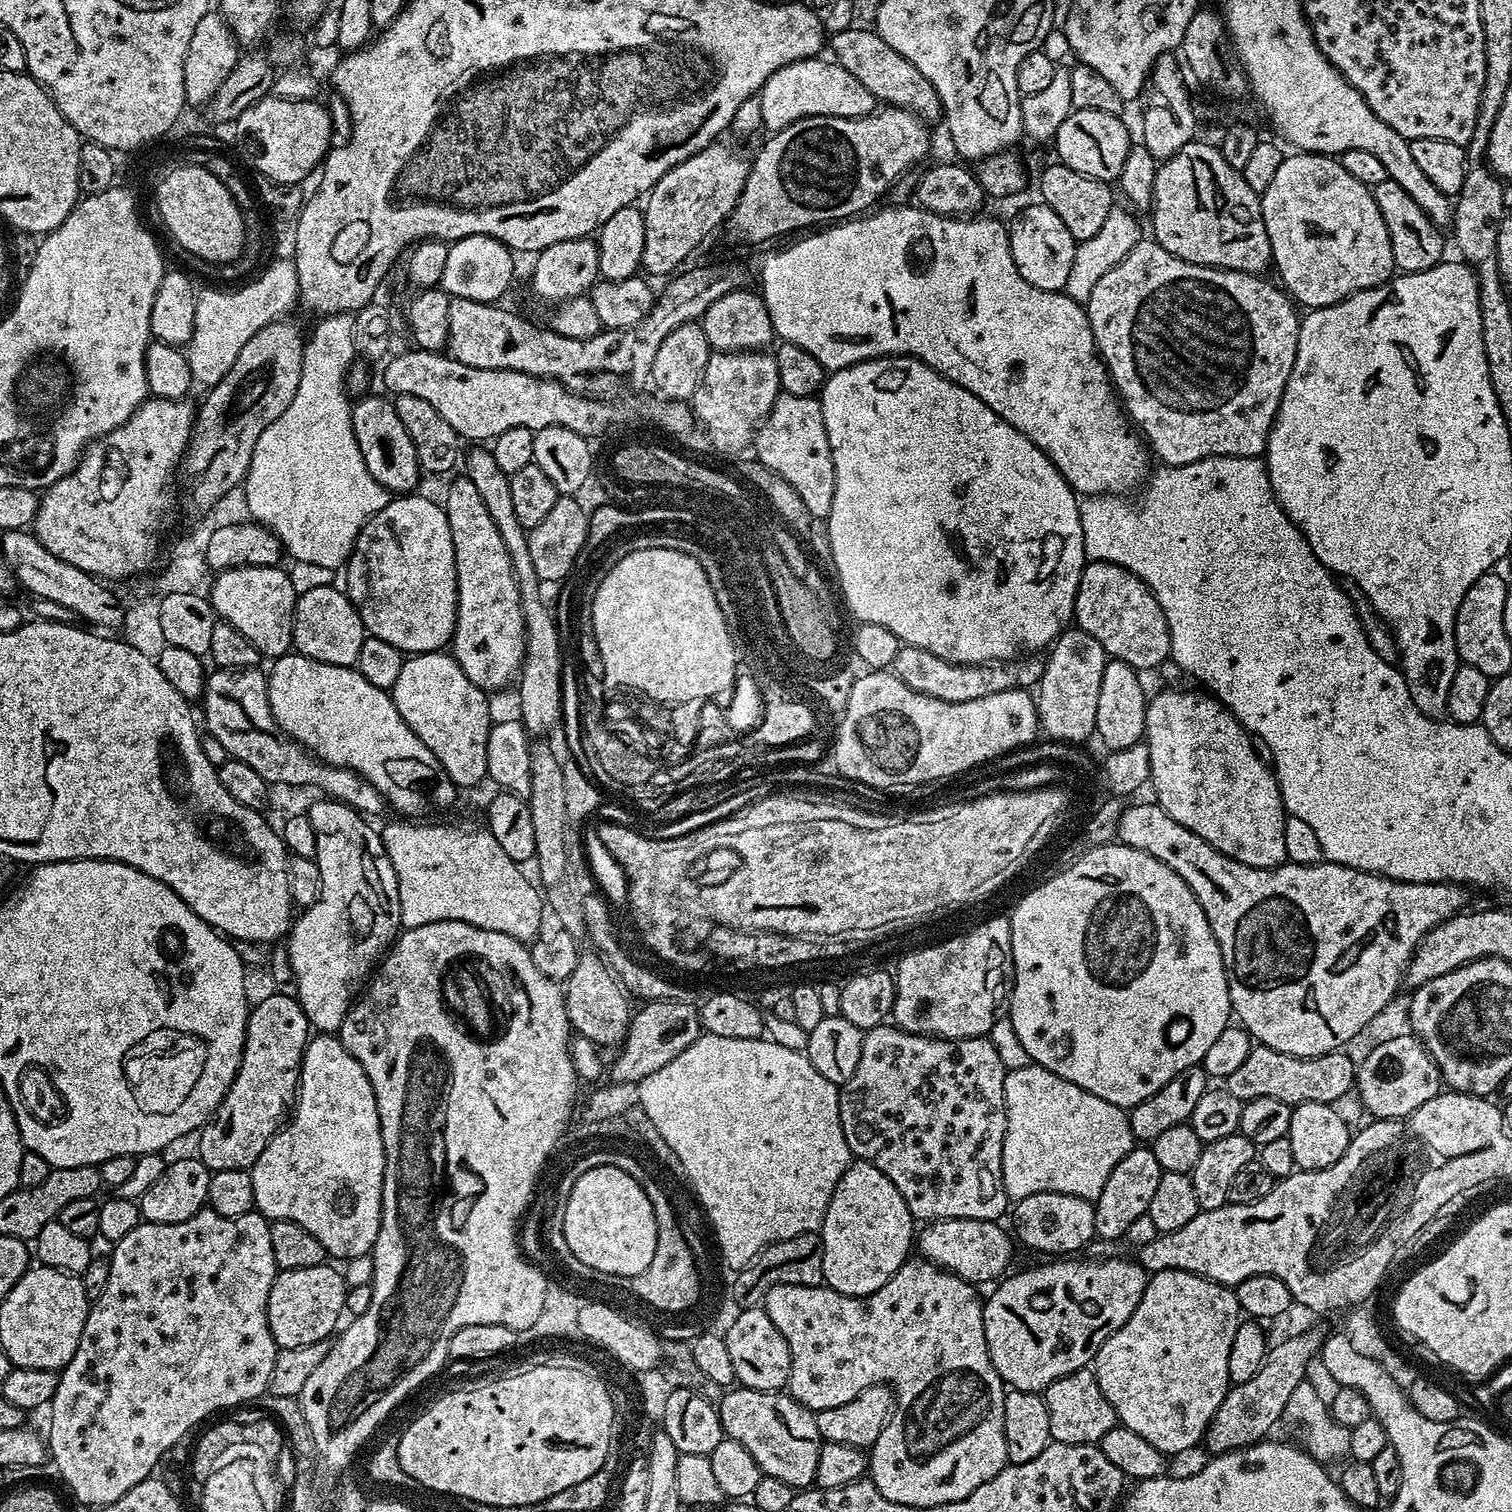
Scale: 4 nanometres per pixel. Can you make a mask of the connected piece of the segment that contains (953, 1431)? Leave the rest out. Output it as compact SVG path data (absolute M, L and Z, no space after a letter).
M909 1258L874 1294L869 1296L847 1296L827 1286L815 1288L814 1286L774 1286L762 1301L765 1314L774 1322L778 1334L786 1338L786 1346L790 1350L792 1365L790 1366L790 1378L786 1385L787 1391L803 1408L808 1408L813 1414L822 1410L830 1410L830 1406L843 1406L852 1399L865 1395L870 1386L875 1384L889 1385L894 1393L894 1404L900 1408L900 1420L889 1419L884 1425L884 1432L878 1434L878 1442L874 1442L868 1456L867 1475L872 1484L890 1502L898 1502L906 1506L918 1506L921 1510L927 1510L930 1506L958 1502L982 1482L990 1482L1008 1464L1006 1454L1006 1438L1004 1437L1004 1393L1006 1385L1001 1380L998 1370L994 1370L994 1362L990 1358L990 1350L986 1346L986 1330L984 1329L984 1306L982 1296L977 1289L968 1284L962 1278L958 1278L945 1268L940 1268L931 1260L923 1258Z

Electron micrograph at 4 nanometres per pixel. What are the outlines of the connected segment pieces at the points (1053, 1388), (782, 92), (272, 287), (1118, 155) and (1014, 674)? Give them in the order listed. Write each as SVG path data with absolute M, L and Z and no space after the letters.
M1091 1367L1058 1378L1042 1395L1050 1414L1050 1434L1055 1443L1099 1445L1102 1434L1117 1427L1114 1406L1110 1406L1106 1394L1102 1394L1102 1386L1098 1386L1098 1378Z
M828 58L799 60L782 66L782 70L774 70L774 74L770 74L758 95L762 102L762 125L765 129L768 128L769 133L781 132L786 126L807 116L867 116L878 108L874 94L870 94L870 90L866 90L866 86L862 86L862 82L854 78L854 74Z
M291 259L276 260L265 272L264 270L265 268L255 278L236 286L241 288L236 288L233 292L223 292L224 288L220 286L201 287L197 291L194 334L186 345L190 374L197 385L221 380L230 366L234 366L238 350L242 350L242 346L254 338L258 330L262 330L262 326L287 317L288 311L297 307L300 291L295 263Z
M1073 110L1056 131L1055 159L1083 176L1105 182L1119 181L1122 166L1126 166L1126 154L1130 154L1134 143L1134 137L1120 119L1117 113L1106 110Z
M901 644L891 671L918 694L926 694L942 702L974 702L978 698L986 698L990 694L998 694L1011 688L1035 689L1044 673L1044 660L1039 655L1028 654L1023 658L990 664L955 664L946 658L938 658L938 654L930 650Z

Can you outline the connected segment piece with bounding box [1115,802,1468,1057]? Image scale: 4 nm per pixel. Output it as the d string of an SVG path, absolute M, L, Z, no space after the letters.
M1155 802L1128 804L1117 818L1115 839L1158 858L1190 886L1222 950L1235 1019L1240 1019L1237 1021L1257 1045L1291 1056L1321 1056L1348 1046L1344 1044L1350 1043L1402 988L1408 964L1425 934L1457 915L1468 900L1467 891L1459 884L1402 882L1331 862L1285 862L1277 868L1246 866L1214 850L1206 838L1198 838L1182 822L1174 822Z

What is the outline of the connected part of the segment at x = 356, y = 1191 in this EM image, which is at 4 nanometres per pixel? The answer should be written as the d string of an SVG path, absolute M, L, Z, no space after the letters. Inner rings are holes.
M316 1034L309 1039L300 1063L298 1095L290 1119L273 1134L250 1171L254 1182L255 1211L265 1220L298 1222L302 1230L310 1230L310 1234L322 1242L329 1257L337 1256L340 1262L371 1253L380 1229L384 1185L380 1119L370 1078L366 1078L366 1070L358 1066L358 1058L342 1046L339 1035Z

